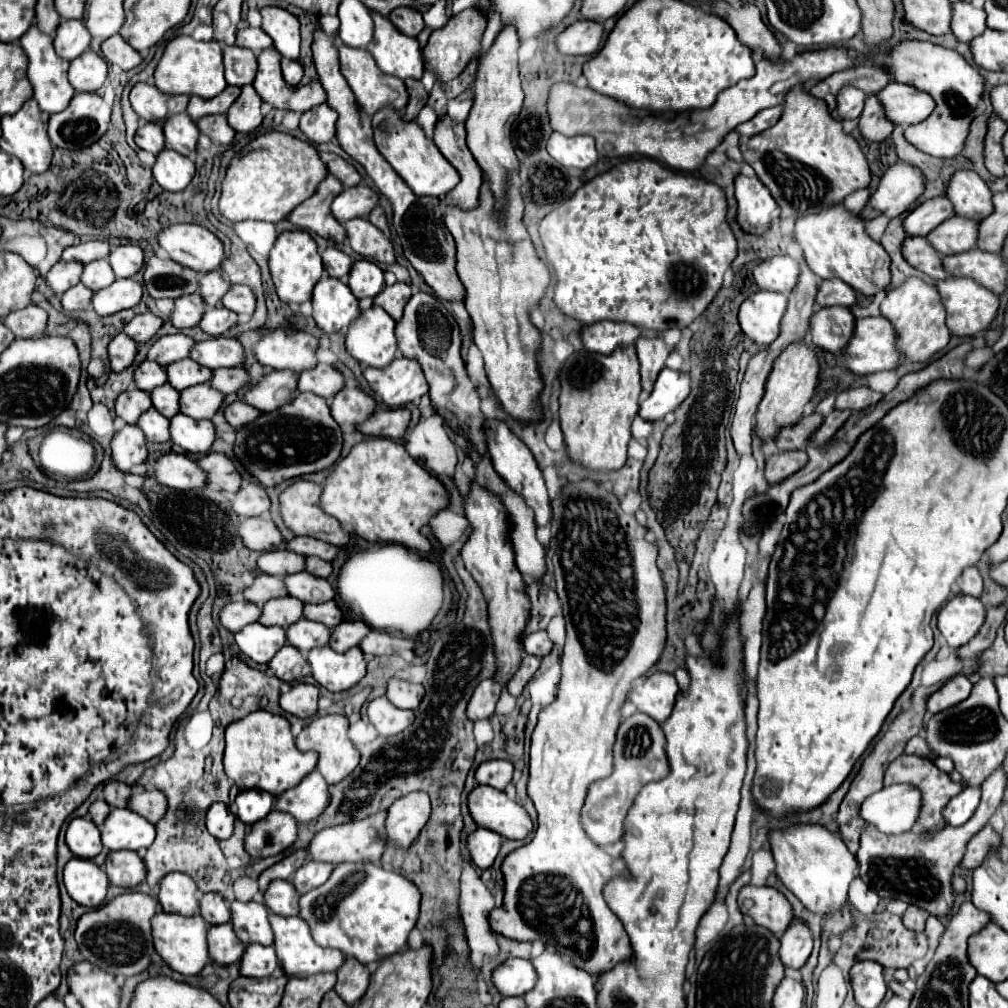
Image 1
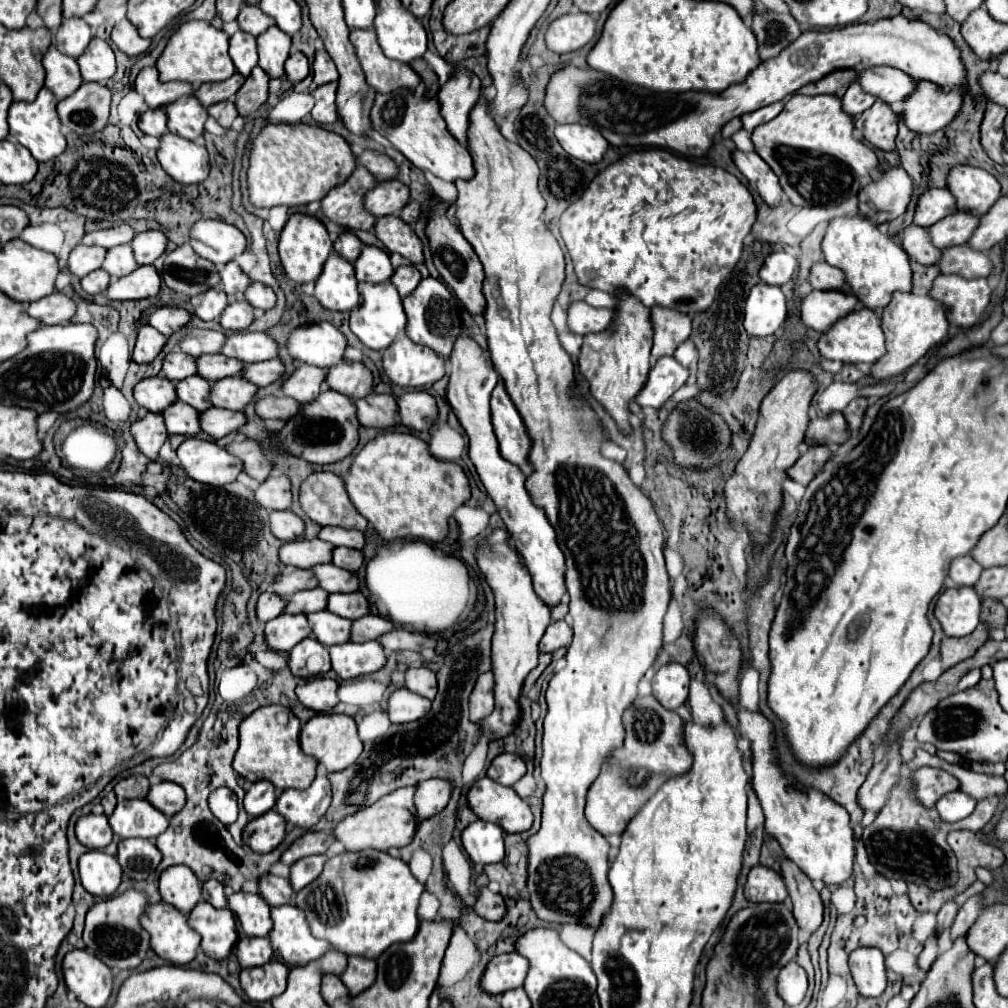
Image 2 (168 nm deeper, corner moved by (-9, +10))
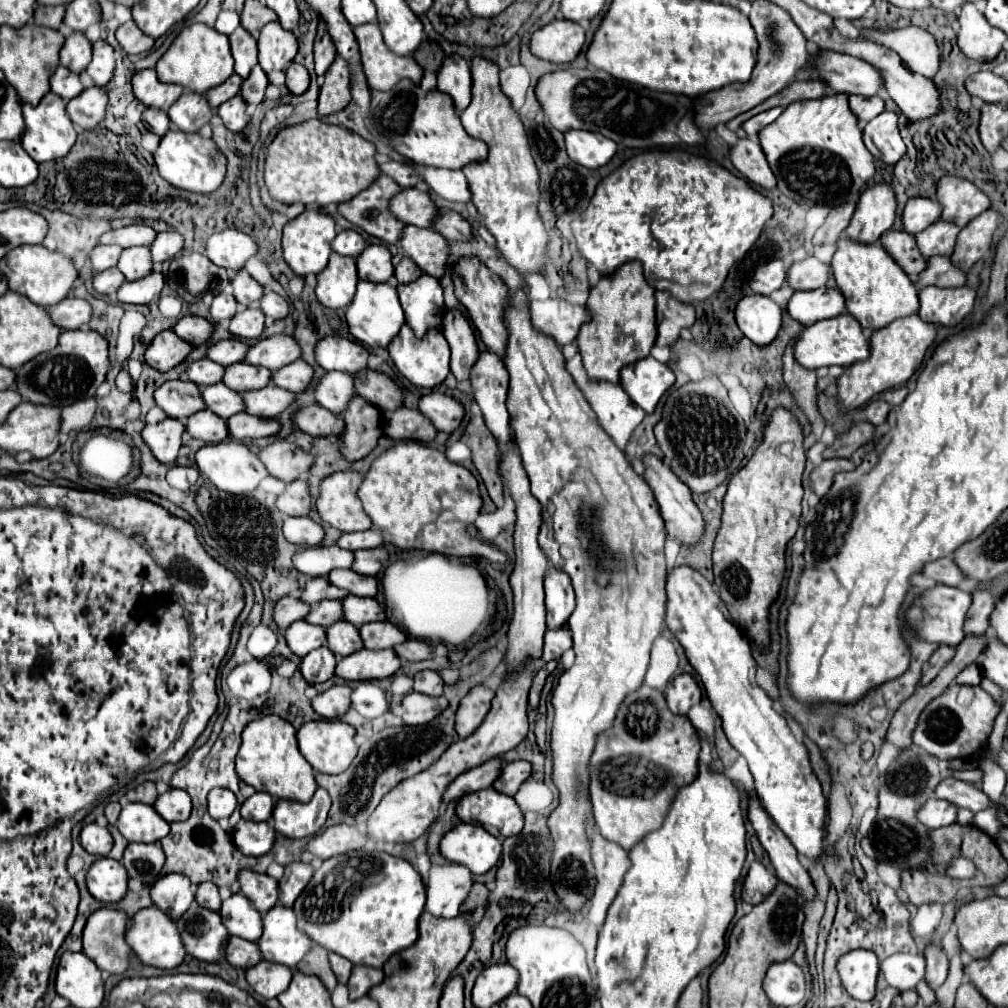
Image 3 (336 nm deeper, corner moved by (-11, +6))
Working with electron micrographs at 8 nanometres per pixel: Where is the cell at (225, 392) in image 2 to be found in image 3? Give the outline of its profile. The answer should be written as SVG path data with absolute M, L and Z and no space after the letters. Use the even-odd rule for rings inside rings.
M270 383L264 389L242 393L242 399L246 403L246 413L258 417L280 417L294 403L296 395Z

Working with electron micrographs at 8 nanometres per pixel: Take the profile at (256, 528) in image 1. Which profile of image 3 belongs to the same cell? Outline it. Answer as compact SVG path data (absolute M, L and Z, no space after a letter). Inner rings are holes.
M286 517L284 537L302 547L316 547L324 539L324 529L310 517Z

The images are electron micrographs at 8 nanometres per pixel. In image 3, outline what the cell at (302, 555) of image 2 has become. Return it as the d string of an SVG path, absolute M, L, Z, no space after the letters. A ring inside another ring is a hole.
M338 545L308 547L294 555L294 567L308 577L326 577L332 569L338 567L350 569L352 563L354 563L354 553L340 549Z

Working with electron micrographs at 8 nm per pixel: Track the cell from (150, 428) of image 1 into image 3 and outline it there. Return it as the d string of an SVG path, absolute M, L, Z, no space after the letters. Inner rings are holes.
M198 411L186 421L186 431L206 443L222 443L228 439L228 427L226 419L218 417L212 411Z

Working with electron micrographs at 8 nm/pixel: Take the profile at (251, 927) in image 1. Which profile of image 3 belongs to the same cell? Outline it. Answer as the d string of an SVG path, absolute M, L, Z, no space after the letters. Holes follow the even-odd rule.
M236 893L230 899L222 901L220 915L230 935L236 935L248 941L260 939L262 915L254 909L254 905L242 893Z

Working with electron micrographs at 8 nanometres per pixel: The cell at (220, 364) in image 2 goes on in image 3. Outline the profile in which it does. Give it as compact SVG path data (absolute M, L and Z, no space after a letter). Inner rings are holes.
M234 363L234 365L226 367L226 373L224 373L224 385L228 385L230 389L234 389L238 393L262 389L270 383L272 383L270 369L248 365L248 363Z

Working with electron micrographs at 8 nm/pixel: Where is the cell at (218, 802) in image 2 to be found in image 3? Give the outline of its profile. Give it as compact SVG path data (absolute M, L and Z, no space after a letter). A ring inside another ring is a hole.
M212 789L208 793L208 813L214 819L228 819L236 807L236 797L230 789Z

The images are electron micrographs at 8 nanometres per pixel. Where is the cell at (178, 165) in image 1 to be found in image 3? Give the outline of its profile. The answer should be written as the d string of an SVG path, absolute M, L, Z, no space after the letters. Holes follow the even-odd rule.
M170 129L162 137L154 153L154 161L162 179L166 179L170 185L178 189L186 189L194 193L216 191L226 177L226 165L228 165L226 155L222 155L222 151L216 147L212 139L206 139L200 133L184 133L178 129Z

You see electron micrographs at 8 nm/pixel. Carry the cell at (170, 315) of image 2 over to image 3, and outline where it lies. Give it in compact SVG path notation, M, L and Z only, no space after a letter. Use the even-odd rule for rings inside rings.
M186 315L174 325L174 333L192 345L200 345L200 343L210 341L210 337L214 333L214 325L204 317Z

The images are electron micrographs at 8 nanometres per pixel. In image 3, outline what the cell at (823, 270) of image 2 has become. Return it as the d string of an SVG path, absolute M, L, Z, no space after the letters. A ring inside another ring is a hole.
M816 257L794 261L786 269L786 281L794 291L808 291L824 287L830 277L830 267L820 263Z

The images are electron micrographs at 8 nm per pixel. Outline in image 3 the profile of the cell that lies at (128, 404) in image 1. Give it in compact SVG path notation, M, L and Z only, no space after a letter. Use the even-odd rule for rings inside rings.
M166 381L154 393L156 405L162 407L168 417L188 419L192 413L206 409L200 397L200 387L192 381Z

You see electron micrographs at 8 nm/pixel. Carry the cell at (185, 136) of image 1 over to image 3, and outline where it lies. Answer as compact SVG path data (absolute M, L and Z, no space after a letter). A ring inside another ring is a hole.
M186 91L184 97L180 97L180 101L176 101L176 105L172 105L172 109L168 111L168 115L170 115L170 121L178 129L194 133L204 123L210 121L212 111L210 111L208 101L204 101L204 95Z

